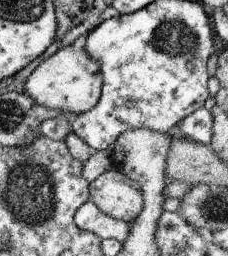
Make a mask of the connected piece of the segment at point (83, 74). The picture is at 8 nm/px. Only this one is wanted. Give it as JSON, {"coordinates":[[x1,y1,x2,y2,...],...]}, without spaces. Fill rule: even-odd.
{"coordinates":[[71,46,61,48,49,60,41,62,35,72,29,74,27,82,23,84,23,92,33,98,35,104,59,112,59,114,69,114,69,116,79,116,89,110,93,110,99,104,101,98,101,88,103,88,103,74,101,68,95,60,87,60,87,54,83,50,75,52]]}

